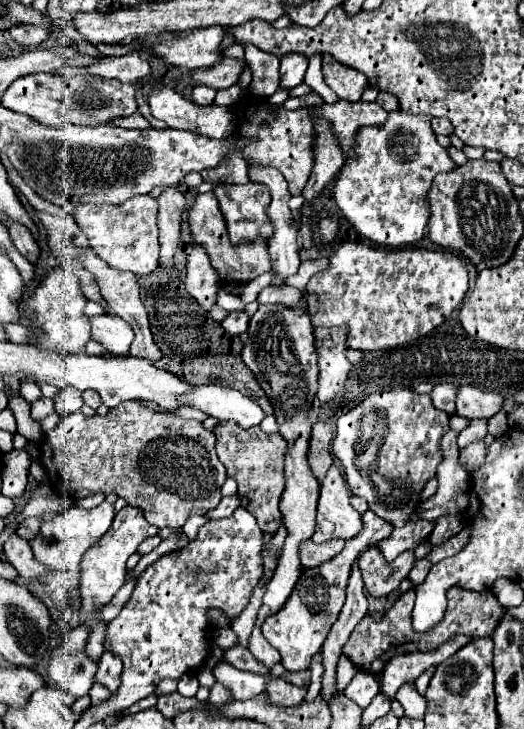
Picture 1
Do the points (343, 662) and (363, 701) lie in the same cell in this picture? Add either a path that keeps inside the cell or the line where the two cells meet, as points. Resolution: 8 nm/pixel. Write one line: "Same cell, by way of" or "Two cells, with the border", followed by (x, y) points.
Two cells, with the border (344, 692), (344, 689), (348, 687), (349, 682), (354, 678), (354, 675), (356, 675), (356, 673), (359, 670)

